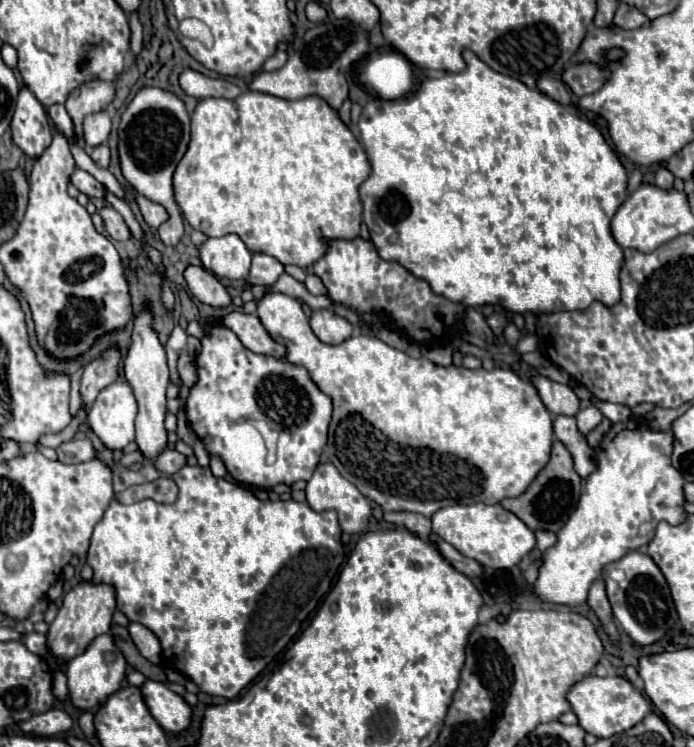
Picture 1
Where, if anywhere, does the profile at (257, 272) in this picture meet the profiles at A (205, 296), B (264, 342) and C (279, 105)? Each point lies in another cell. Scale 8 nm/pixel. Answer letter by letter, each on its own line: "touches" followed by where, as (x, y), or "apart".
A: apart
B: apart
C: touches (270, 255)

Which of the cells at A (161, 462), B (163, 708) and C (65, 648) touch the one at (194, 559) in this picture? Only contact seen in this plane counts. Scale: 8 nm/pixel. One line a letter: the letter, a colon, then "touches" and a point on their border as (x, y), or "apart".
A: touches (177, 470)
B: apart
C: touches (111, 587)

